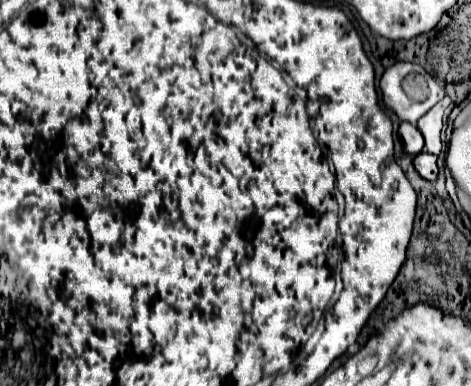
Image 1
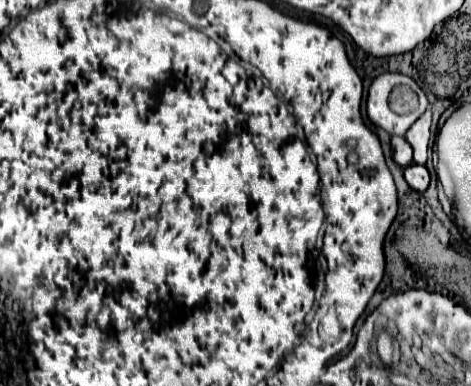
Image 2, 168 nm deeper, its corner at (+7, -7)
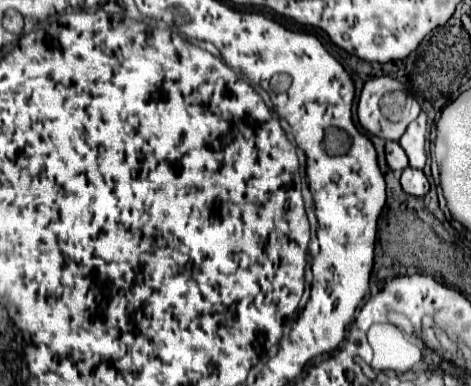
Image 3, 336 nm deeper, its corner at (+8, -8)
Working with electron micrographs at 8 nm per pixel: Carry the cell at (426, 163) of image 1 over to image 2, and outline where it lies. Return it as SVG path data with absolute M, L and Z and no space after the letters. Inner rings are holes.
M411 163L409 167L405 167L405 181L419 193L423 193L429 185L429 171L425 165L415 165Z

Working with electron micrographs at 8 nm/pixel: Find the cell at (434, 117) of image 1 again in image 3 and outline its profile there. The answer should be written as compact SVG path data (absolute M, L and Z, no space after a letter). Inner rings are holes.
M422 112L404 132L404 136L400 138L400 146L404 148L404 152L410 158L410 166L422 170L424 162L426 162L426 114Z

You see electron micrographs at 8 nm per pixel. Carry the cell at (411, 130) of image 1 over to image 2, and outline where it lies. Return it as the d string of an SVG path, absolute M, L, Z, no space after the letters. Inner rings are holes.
M391 137L393 145L393 161L401 167L407 167L413 161L413 147L407 143L405 137Z

